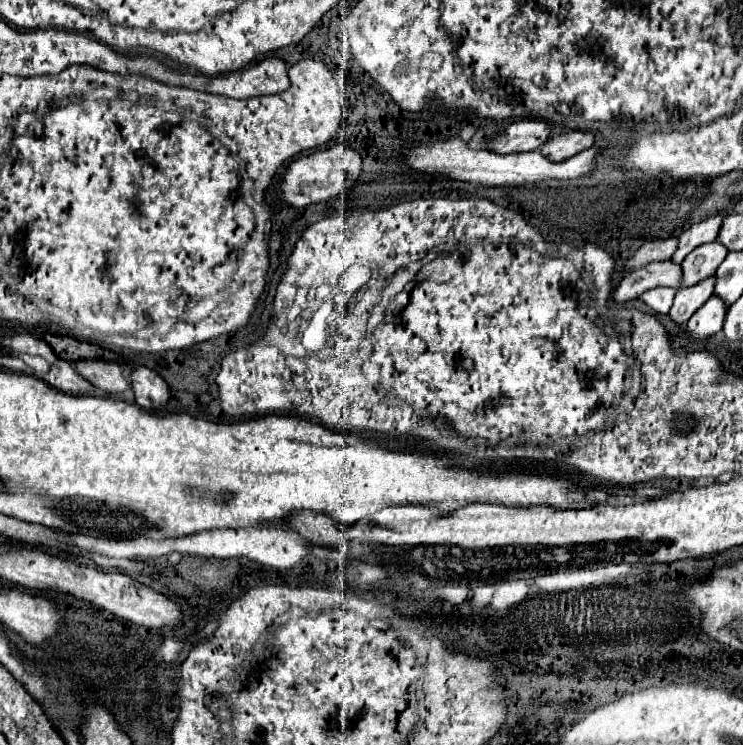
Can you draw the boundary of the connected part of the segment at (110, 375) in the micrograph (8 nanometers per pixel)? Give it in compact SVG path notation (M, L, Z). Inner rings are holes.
M85 359L81 363L75 363L75 367L85 379L89 379L97 389L105 393L119 395L131 387L129 379L117 363L109 363L105 359Z

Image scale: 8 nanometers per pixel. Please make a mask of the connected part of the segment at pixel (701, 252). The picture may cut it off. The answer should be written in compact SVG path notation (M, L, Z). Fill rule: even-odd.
M719 241L705 243L705 245L697 247L695 251L691 251L685 257L685 263L681 263L683 279L681 279L681 285L677 289L691 287L691 285L697 285L699 281L703 281L707 277L713 277L717 267L725 259L725 255L727 255L727 249L721 247Z

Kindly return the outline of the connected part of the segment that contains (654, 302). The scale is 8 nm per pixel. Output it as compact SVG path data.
M657 287L651 291L645 291L639 299L653 311L659 315L667 315L671 305L673 305L673 297L675 297L675 289L673 287Z

